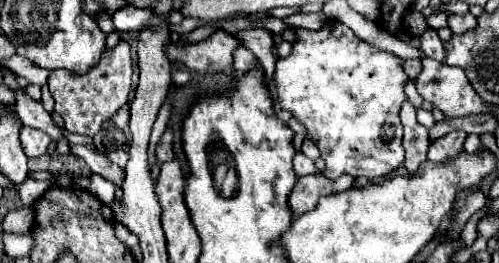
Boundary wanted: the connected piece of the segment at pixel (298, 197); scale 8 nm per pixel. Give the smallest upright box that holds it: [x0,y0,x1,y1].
[288,174,356,216]

